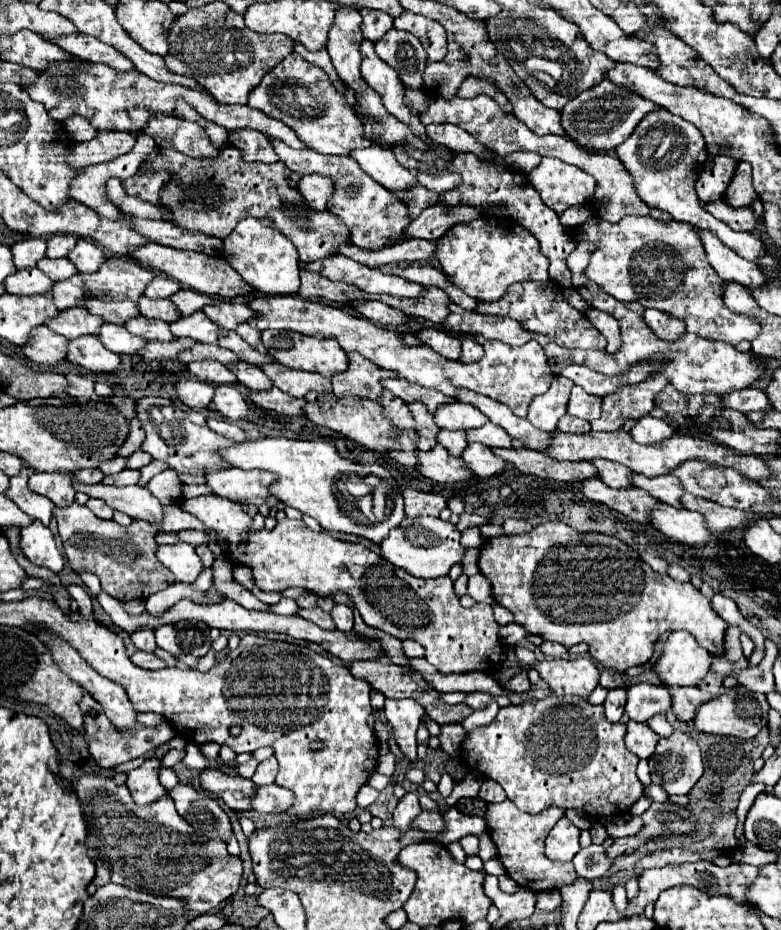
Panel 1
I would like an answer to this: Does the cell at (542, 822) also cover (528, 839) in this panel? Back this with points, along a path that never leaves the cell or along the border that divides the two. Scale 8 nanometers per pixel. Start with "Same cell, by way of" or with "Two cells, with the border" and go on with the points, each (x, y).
Same cell, by way of (538, 832)

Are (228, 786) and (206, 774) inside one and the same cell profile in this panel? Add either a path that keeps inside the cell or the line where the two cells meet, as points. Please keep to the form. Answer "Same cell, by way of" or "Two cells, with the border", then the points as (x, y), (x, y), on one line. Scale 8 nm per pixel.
Same cell, by way of (217, 785)

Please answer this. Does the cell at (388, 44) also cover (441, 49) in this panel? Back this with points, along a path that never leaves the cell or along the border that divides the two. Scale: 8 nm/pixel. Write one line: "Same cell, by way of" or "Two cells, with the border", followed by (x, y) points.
Two cells, with the border (394, 28), (413, 33), (423, 44), (428, 62)

